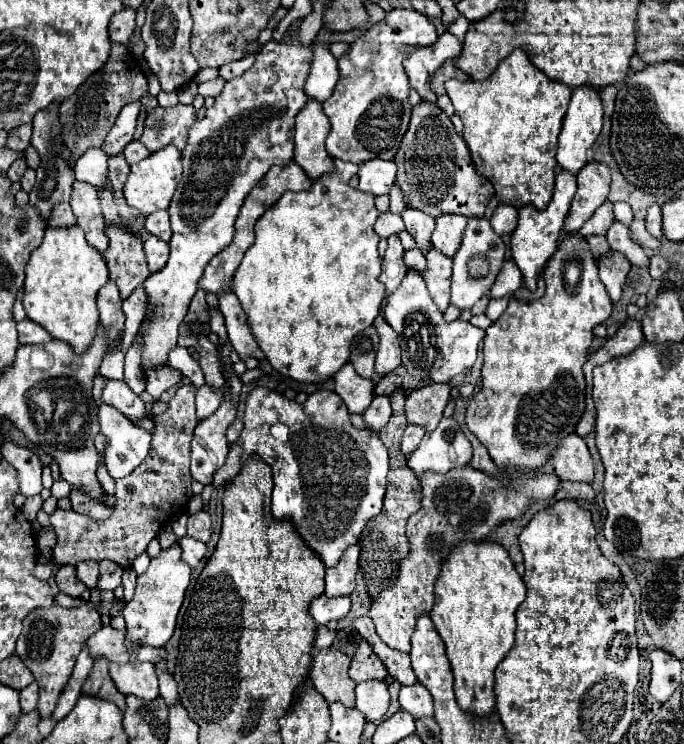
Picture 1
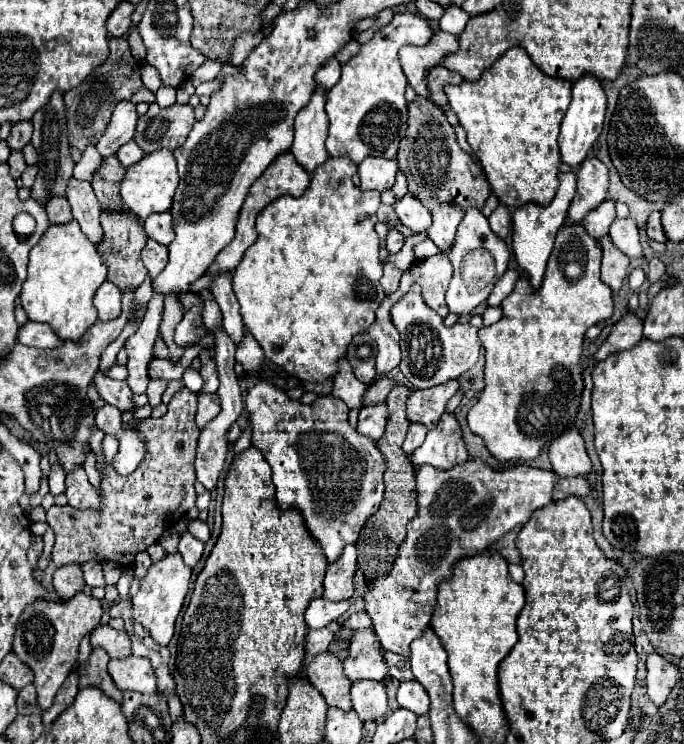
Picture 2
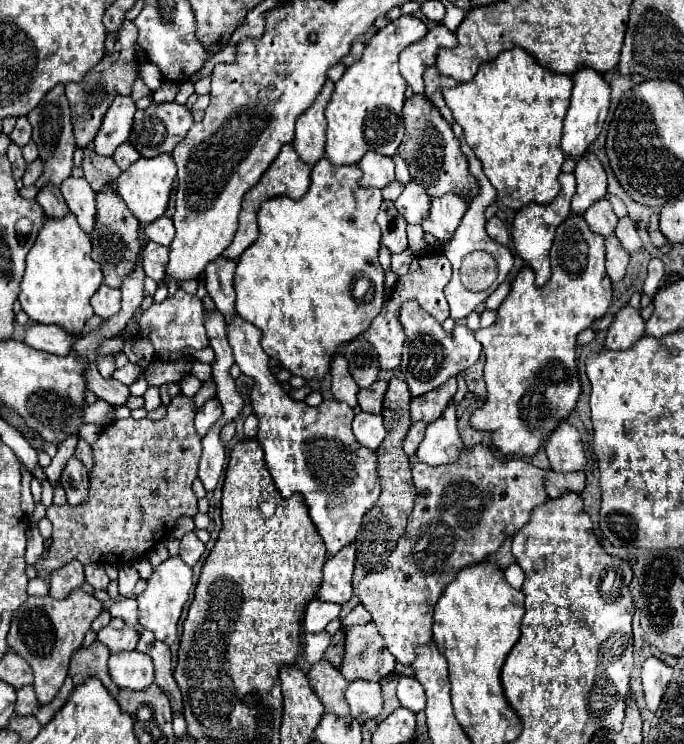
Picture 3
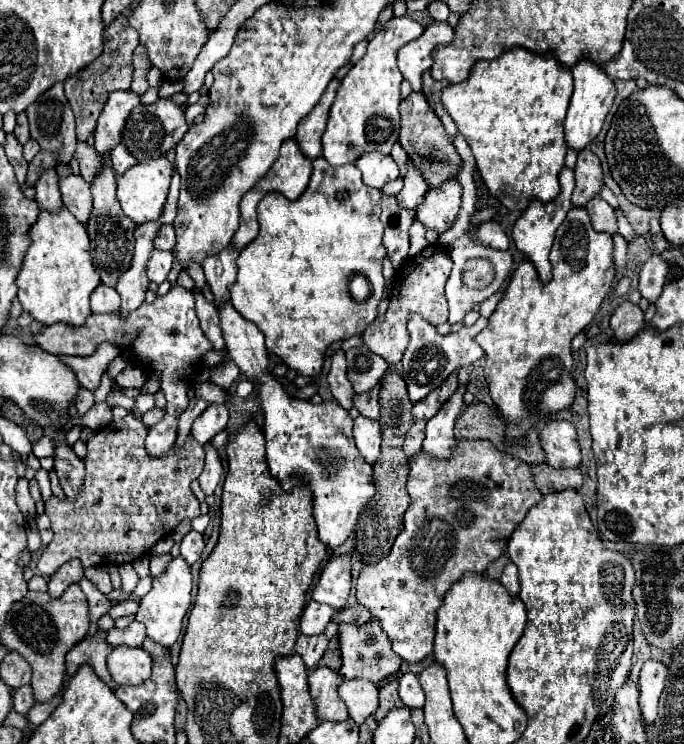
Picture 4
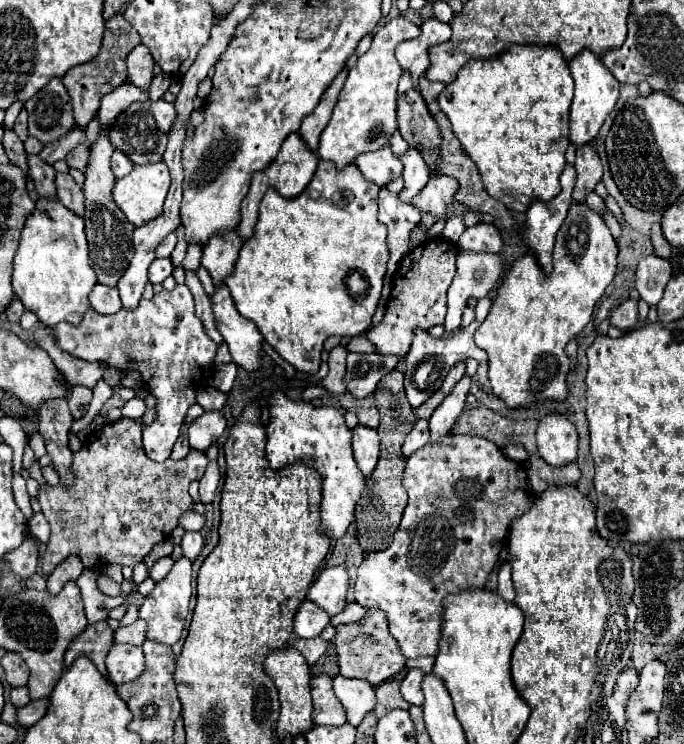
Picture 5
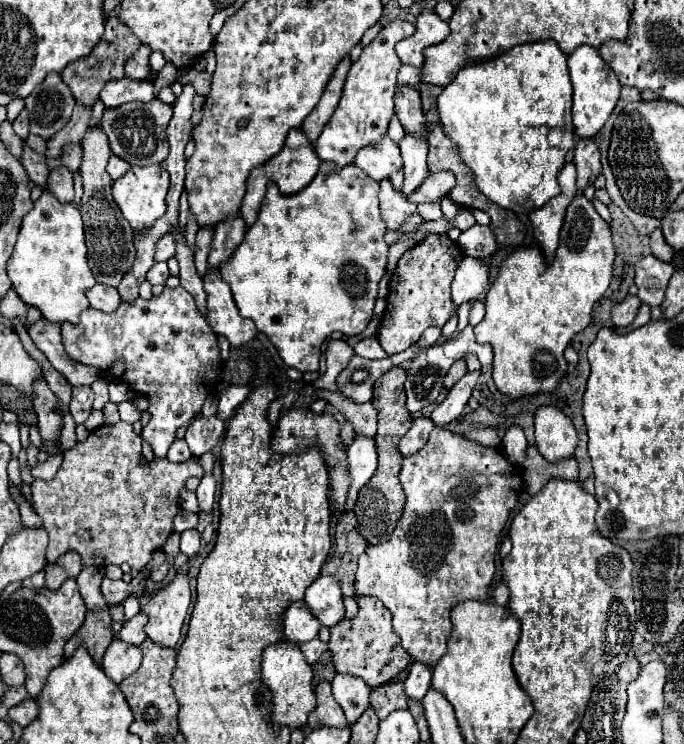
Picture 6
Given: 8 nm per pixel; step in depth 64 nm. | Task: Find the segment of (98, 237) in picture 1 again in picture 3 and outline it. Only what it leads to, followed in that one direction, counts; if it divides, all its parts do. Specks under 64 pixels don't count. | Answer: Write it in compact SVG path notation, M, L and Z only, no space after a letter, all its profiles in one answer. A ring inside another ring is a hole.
M68 176L62 182L60 190L62 190L62 196L64 196L70 212L76 214L78 224L82 226L82 230L90 234L92 224L94 224L94 214L96 214L94 190L90 188L90 184L84 178Z

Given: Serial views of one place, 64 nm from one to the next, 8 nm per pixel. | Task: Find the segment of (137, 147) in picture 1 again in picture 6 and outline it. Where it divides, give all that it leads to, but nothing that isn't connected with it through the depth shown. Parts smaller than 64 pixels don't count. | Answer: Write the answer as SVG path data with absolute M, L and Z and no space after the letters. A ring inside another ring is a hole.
M110 156L110 162L108 162L108 166L106 166L106 172L110 174L112 180L118 180L118 178L124 176L128 170L130 170L130 166L128 166L124 160L120 160L118 156Z

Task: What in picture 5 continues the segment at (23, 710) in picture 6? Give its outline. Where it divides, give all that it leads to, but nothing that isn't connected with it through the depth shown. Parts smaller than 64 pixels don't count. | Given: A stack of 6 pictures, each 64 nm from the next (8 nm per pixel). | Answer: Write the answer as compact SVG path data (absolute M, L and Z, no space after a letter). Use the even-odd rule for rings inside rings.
M40 698L38 702L30 700L24 708L16 708L16 720L18 720L18 724L24 726L24 728L30 728L32 724L36 724L44 716L46 706L48 706L48 702Z

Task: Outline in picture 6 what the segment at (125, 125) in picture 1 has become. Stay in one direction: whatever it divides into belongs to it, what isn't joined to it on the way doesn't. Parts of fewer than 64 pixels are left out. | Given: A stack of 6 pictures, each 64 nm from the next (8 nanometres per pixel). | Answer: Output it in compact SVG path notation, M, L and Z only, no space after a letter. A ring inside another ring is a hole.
M128 76L120 80L108 80L100 92L100 100L104 106L120 106L130 100L148 102L154 96L150 80L132 80Z

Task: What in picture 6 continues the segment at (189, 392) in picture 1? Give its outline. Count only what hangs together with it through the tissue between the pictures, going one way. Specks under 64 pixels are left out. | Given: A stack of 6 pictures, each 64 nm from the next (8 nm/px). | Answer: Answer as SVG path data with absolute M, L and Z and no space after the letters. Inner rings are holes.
M118 422L118 424L104 424L100 428L96 428L94 432L90 432L90 436L84 440L84 442L76 442L74 448L70 448L68 452L64 452L64 462L60 466L60 470L56 472L56 476L52 480L34 480L32 482L32 502L34 502L34 512L42 518L42 524L44 524L44 530L48 532L50 536L50 544L48 544L48 564L56 562L58 556L62 556L64 552L68 550L74 550L80 554L82 558L82 564L84 566L108 566L108 564L122 564L122 562L128 562L132 568L136 570L142 570L148 560L150 560L150 554L158 548L164 546L164 542L168 540L168 536L174 532L174 526L172 526L172 520L176 516L176 512L180 510L180 490L184 488L184 482L190 478L190 476L196 476L196 478L202 478L202 468L198 464L198 458L190 458L188 462L182 462L182 464L172 464L168 458L154 458L148 466L138 466L138 458L140 458L140 450L142 450L142 440L140 436L134 434L132 426L126 424L126 422Z

